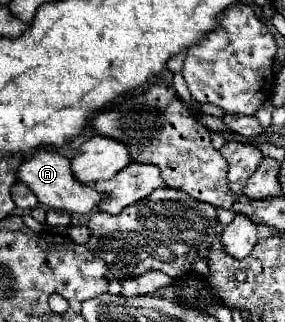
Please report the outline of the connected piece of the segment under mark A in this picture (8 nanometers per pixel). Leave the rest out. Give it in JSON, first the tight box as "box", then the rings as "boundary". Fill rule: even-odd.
{"box":[16,149,102,213],"boundary":[[[40,149],[36,151],[30,159],[26,159],[18,169],[16,169],[18,181],[24,183],[42,205],[56,209],[56,211],[66,211],[66,213],[90,213],[92,209],[96,209],[102,201],[102,195],[90,187],[90,185],[82,185],[80,181],[74,179],[72,171],[70,171],[70,161],[62,155],[58,155],[56,151],[46,151]]]}

